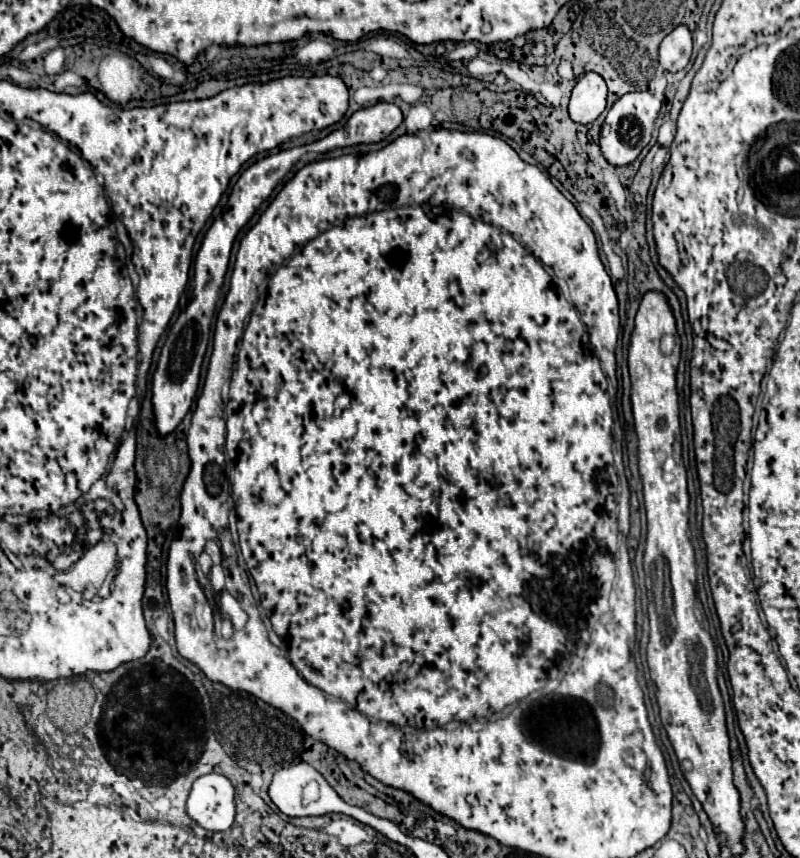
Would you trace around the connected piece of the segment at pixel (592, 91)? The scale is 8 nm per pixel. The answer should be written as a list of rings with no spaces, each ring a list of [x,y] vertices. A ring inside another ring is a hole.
[[[586,73],[574,87],[568,111],[576,123],[592,123],[606,109],[606,83],[598,73]]]

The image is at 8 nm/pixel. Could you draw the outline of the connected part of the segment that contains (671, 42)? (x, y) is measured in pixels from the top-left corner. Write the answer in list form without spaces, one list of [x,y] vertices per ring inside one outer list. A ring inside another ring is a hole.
[[[676,27],[672,33],[664,37],[660,43],[660,67],[668,73],[676,73],[684,69],[692,55],[692,37],[686,27]]]

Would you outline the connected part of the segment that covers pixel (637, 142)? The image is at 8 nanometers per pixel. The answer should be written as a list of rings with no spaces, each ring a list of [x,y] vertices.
[[[642,91],[642,93],[626,93],[610,107],[600,131],[600,149],[608,163],[630,165],[640,155],[640,151],[650,143],[654,119],[658,117],[660,105],[662,105],[660,99]]]

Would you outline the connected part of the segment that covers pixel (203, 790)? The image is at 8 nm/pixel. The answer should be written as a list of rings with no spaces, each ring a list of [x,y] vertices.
[[[208,773],[192,783],[186,813],[204,829],[226,831],[234,823],[234,787],[218,773]]]

